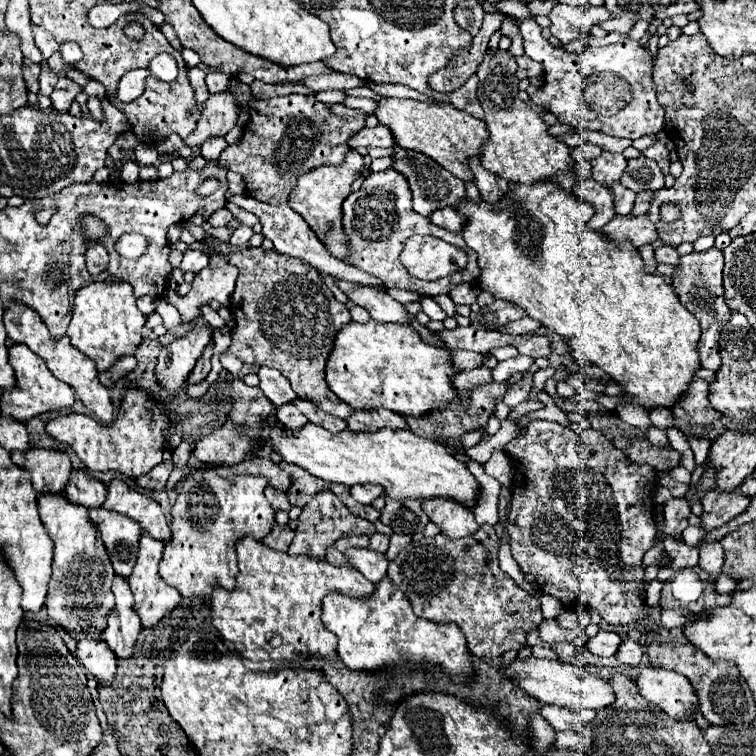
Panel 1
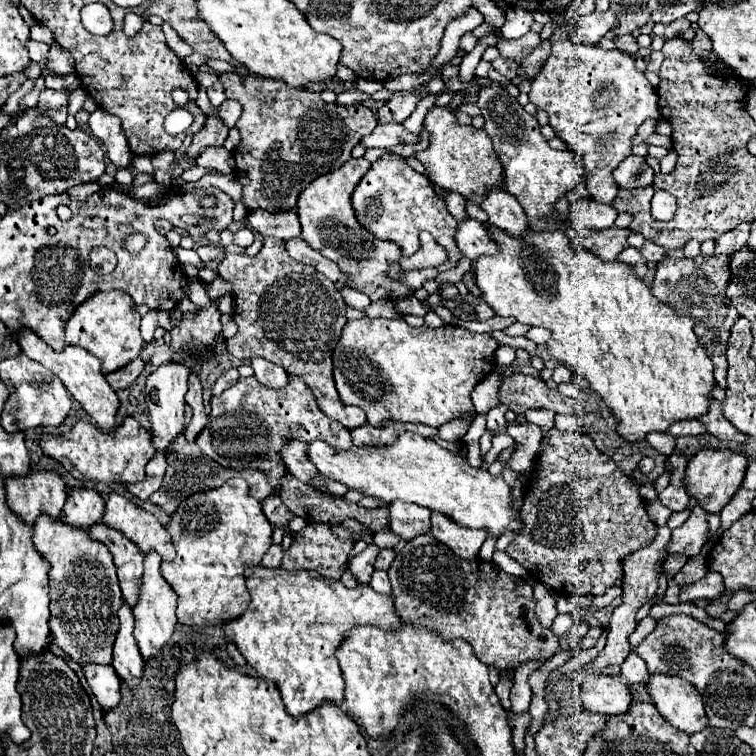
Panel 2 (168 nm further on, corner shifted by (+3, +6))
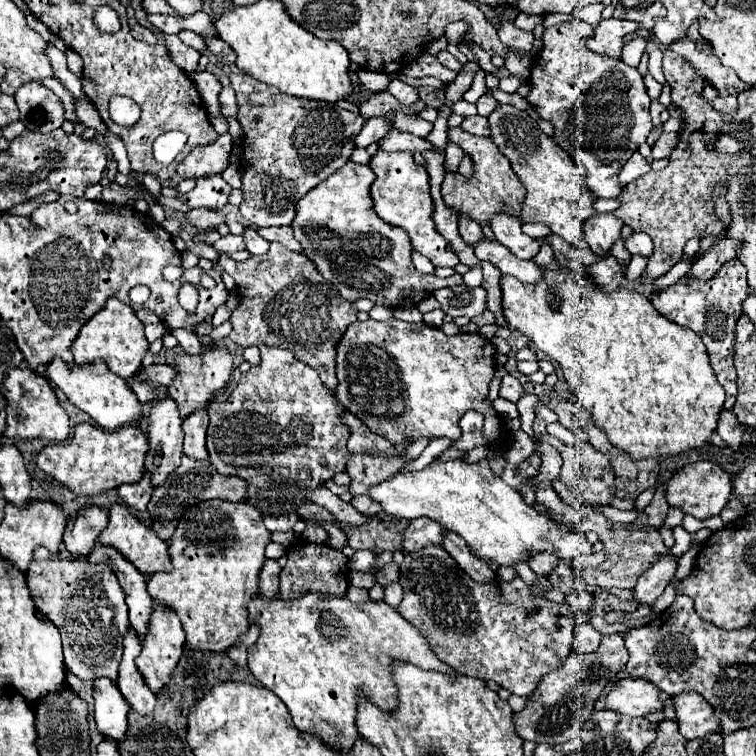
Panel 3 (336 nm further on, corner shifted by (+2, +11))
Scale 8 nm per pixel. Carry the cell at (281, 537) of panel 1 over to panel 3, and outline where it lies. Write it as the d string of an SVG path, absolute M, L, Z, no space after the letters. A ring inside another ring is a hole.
M268 559L262 567L260 573L260 589L266 599L276 599L278 597L278 585L280 585L280 565L278 561Z

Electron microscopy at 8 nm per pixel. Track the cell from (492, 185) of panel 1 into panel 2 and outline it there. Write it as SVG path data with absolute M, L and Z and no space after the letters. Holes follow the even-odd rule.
M489 188L485 200L481 202L481 208L487 212L489 224L493 224L513 236L521 236L527 228L527 216L525 216L521 204L507 190Z

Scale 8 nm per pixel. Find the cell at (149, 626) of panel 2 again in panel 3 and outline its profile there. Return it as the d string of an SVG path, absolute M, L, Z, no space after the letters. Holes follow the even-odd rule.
M154 605L154 617L150 617L150 635L146 635L146 641L142 641L142 653L136 659L138 673L144 677L148 689L158 695L162 687L168 685L182 653L184 653L184 639L186 633L182 629L182 623L178 621L176 613L170 613L170 609L162 609L162 605Z

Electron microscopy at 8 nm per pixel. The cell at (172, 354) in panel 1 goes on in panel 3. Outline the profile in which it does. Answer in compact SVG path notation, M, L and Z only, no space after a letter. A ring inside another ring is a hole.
M166 399L152 403L150 411L150 433L148 433L148 453L144 469L152 475L152 487L164 485L180 467L182 459L182 419L178 417L178 405Z

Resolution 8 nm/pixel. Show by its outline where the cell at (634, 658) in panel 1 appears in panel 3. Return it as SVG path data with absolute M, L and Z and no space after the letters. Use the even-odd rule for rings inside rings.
M618 633L602 637L600 649L594 655L578 655L572 651L566 659L566 665L542 677L538 689L534 689L528 697L526 707L520 713L514 713L514 725L520 739L552 745L554 737L558 737L564 729L590 721L596 701L600 699L600 695L606 693L606 685L614 679L616 673L624 669L626 661L628 653L624 647L624 639Z

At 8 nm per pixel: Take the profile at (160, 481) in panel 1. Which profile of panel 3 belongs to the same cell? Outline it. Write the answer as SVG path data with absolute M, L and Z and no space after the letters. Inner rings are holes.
M146 473L142 475L142 479L138 483L132 485L122 485L116 489L118 497L132 509L136 511L146 511L146 505L150 501L152 489L150 489L150 477L146 477Z

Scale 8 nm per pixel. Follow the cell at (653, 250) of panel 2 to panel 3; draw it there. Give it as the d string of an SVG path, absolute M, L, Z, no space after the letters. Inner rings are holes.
M632 233L626 241L624 241L624 245L626 245L626 249L634 255L634 253L638 253L638 255L644 255L644 257L648 257L650 253L652 253L652 239L646 235L646 233Z

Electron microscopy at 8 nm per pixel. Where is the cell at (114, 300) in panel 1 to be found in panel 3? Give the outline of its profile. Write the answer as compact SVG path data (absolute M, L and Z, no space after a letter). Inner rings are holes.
M110 299L106 303L106 307L100 309L80 329L80 335L76 337L76 341L72 345L72 353L74 353L74 361L78 365L86 365L86 363L94 363L96 359L102 359L112 373L120 375L122 379L130 379L134 373L140 371L142 359L148 351L148 345L150 343L144 337L144 325L136 317L134 309L118 299Z

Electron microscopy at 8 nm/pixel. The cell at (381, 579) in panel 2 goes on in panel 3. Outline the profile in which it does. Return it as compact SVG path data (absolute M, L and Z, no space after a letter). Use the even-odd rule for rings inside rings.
M392 583L392 585L388 585L388 587L386 587L386 595L384 595L384 601L386 601L390 607L394 607L394 609L396 609L396 607L400 605L402 597L404 597L404 591L402 591L400 583Z

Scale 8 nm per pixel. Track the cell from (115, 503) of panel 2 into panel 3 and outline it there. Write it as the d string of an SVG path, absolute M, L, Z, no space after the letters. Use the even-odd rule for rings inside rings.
M114 505L108 511L108 527L102 531L102 535L98 537L98 541L106 547L114 547L118 553L122 553L144 577L150 577L158 571L170 571L172 569L172 561L168 555L168 545L154 537L152 529L146 527L144 523L140 523L134 515L130 515L130 511L124 505Z

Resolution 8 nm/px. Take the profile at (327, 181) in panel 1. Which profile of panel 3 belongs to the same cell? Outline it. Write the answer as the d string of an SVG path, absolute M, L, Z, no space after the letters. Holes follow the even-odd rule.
M348 161L298 203L298 213L290 227L318 273L330 281L346 301L354 303L364 297L388 309L416 307L436 289L462 285L462 275L440 279L436 275L422 275L414 269L408 233L382 221L374 213L370 197L374 179L368 165Z

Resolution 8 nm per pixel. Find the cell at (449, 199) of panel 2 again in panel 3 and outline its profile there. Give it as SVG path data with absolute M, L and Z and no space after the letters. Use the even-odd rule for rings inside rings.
M468 217L458 219L458 231L464 239L464 243L468 243L470 247L476 247L476 243L482 241L482 229L476 221L470 221Z

